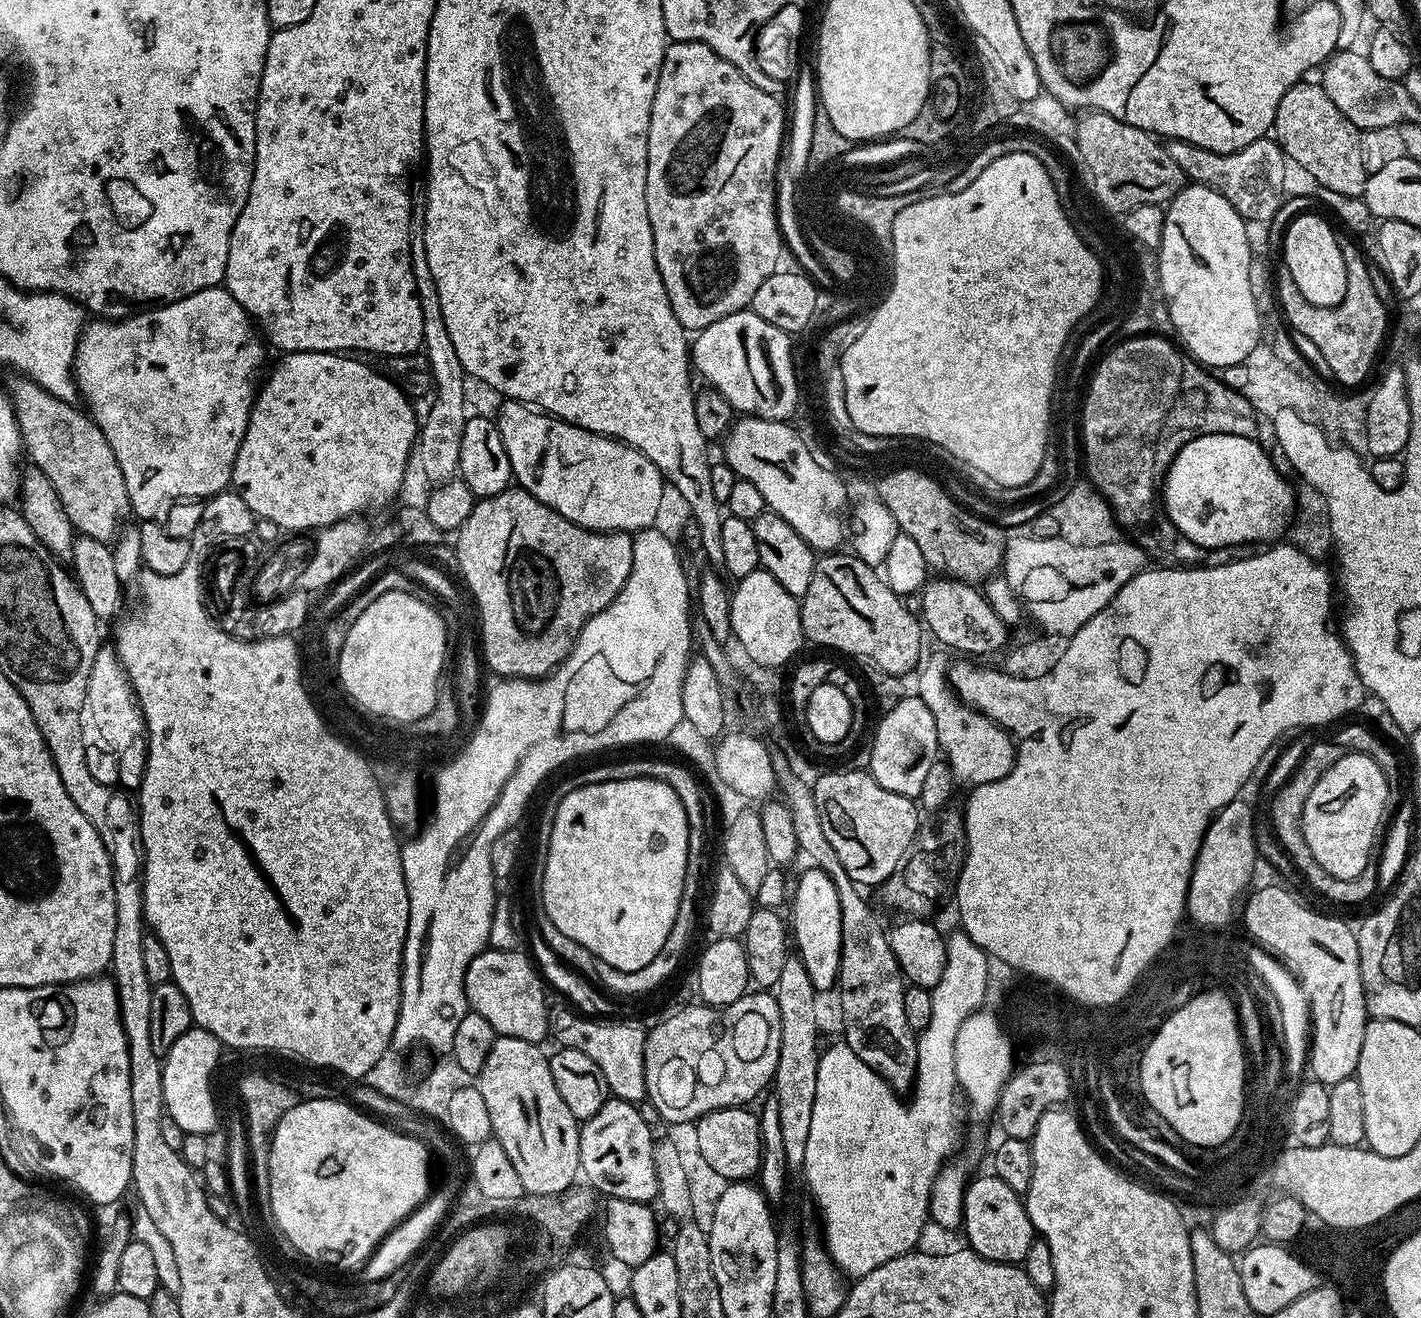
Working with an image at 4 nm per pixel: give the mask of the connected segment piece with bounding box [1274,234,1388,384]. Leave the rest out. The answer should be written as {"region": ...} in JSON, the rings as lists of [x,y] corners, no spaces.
{"region":[[[1344,234],[1338,239],[1338,250],[1342,250],[1342,262],[1346,262],[1346,294],[1342,302],[1333,308],[1314,306],[1302,298],[1290,270],[1281,267],[1274,276],[1275,297],[1279,311],[1287,327],[1297,337],[1305,336],[1320,351],[1326,367],[1340,384],[1360,384],[1372,372],[1372,363],[1380,352],[1380,343],[1388,332],[1388,308],[1372,281],[1372,272],[1360,253],[1357,241],[1351,235]]]}

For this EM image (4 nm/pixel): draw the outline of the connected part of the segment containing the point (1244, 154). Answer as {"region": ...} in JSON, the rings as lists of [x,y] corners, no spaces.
{"region":[[[1275,139],[1255,140],[1237,152],[1215,152],[1181,140],[1167,141],[1166,147],[1170,158],[1178,162],[1189,181],[1206,184],[1222,194],[1222,198],[1226,198],[1226,202],[1238,210],[1242,219],[1253,219],[1269,225],[1275,221],[1275,216],[1284,204],[1284,179],[1288,176],[1289,168],[1284,151]]]}

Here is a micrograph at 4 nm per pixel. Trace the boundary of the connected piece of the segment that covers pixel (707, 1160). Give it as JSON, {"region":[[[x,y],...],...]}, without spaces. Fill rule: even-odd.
{"region":[[[747,1107],[718,1108],[715,1112],[707,1113],[694,1124],[696,1129],[696,1148],[700,1151],[702,1164],[713,1176],[721,1176],[724,1182],[748,1182],[759,1173],[760,1157],[760,1121],[755,1111],[747,1112]]]}

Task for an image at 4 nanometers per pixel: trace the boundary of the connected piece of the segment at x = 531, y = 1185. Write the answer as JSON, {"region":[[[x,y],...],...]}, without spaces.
{"region":[[[496,1036],[478,1075],[478,1087],[486,1101],[486,1110],[490,1110],[492,1136],[500,1143],[502,1150],[506,1150],[510,1162],[514,1162],[514,1170],[518,1170],[518,1178],[522,1178],[525,1193],[549,1197],[558,1196],[577,1183],[580,1172],[580,1124],[574,1114],[570,1114],[566,1102],[562,1102],[562,1094],[558,1094],[558,1086],[554,1086],[554,1074],[550,1074],[548,1056],[542,1049],[540,1044],[531,1044],[522,1038]]]}

